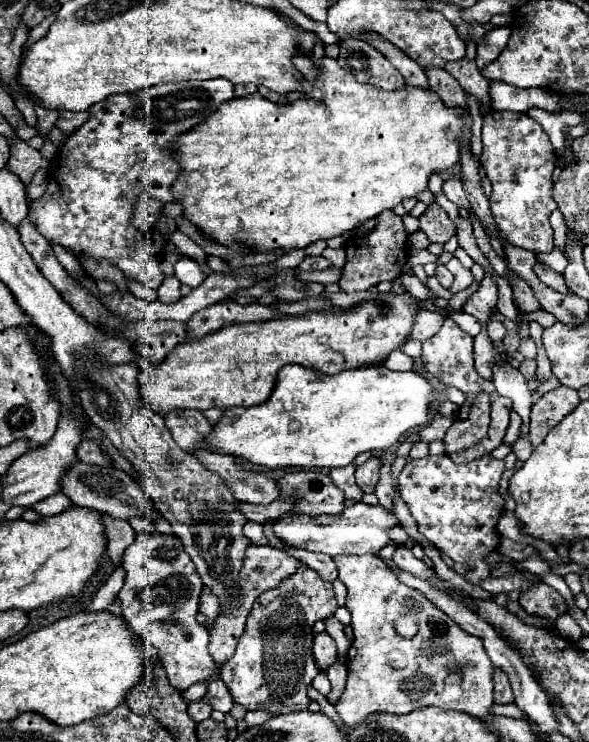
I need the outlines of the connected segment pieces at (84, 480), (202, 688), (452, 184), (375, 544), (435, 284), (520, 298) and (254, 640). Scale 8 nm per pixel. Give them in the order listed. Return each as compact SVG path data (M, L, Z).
M76 463L66 477L62 479L62 493L66 493L74 505L82 505L88 509L96 509L100 513L106 513L116 519L132 519L132 517L148 517L152 513L158 513L152 499L142 491L142 485L128 473L122 473L114 467L98 467L98 465L86 465Z
M202 681L202 683L198 683L198 685L188 687L188 689L182 693L182 697L184 697L188 703L190 703L190 701L196 701L196 699L202 699L202 697L204 697L206 689L208 689L208 681Z
M446 179L442 191L444 191L444 193L448 195L448 199L450 199L454 205L458 205L460 209L470 209L470 201L468 201L468 197L466 197L466 193L464 193L464 187L462 187L462 181L460 181L460 179Z
M356 503L340 515L318 515L318 517L304 517L304 515L282 515L274 523L274 533L284 539L286 543L308 549L308 551L320 551L330 557L344 555L344 553L378 553L382 547L390 543L390 531L400 525L398 517L384 509L382 505L366 505Z
M435 276L428 277L426 281L427 287L434 292L438 297L440 298L445 298L447 300L450 300L454 294L452 294L450 291L444 289L437 278Z
M512 273L512 283L514 283L514 301L516 301L516 305L518 305L522 311L532 313L532 311L540 309L540 303L538 303L538 299L534 297L534 293L532 293L532 289L528 287L526 281L522 281L518 275Z
M306 565L276 589L262 593L248 615L246 629L234 655L220 673L234 701L246 709L272 709L272 705L278 709L276 699L280 697L308 699L308 685L320 671L312 657L312 625L318 619L332 617L336 607L332 583L322 581L318 573Z

